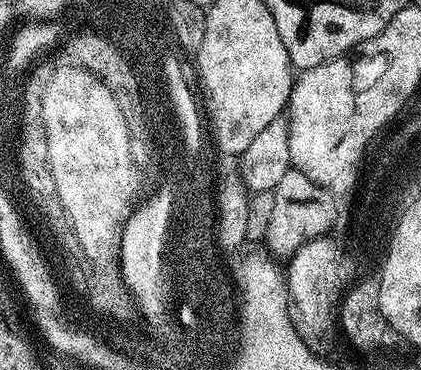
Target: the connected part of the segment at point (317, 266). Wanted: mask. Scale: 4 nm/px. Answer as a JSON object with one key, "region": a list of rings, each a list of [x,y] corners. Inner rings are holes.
{"region":[[[331,236],[314,238],[296,254],[292,254],[286,266],[285,281],[287,300],[291,307],[291,323],[306,346],[318,347],[322,338],[331,338],[337,334],[340,301],[345,293],[345,254],[343,258],[338,244]]]}

